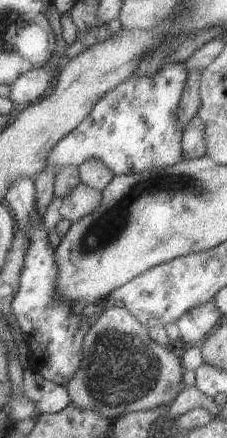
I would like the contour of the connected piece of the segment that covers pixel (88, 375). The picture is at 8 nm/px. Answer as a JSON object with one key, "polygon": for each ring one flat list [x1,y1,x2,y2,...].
{"polygon":[[103,308,85,332,82,345,81,363,64,385,77,409,91,409,114,421,127,412,167,407,183,389,178,348,151,341,148,330,125,308]]}

